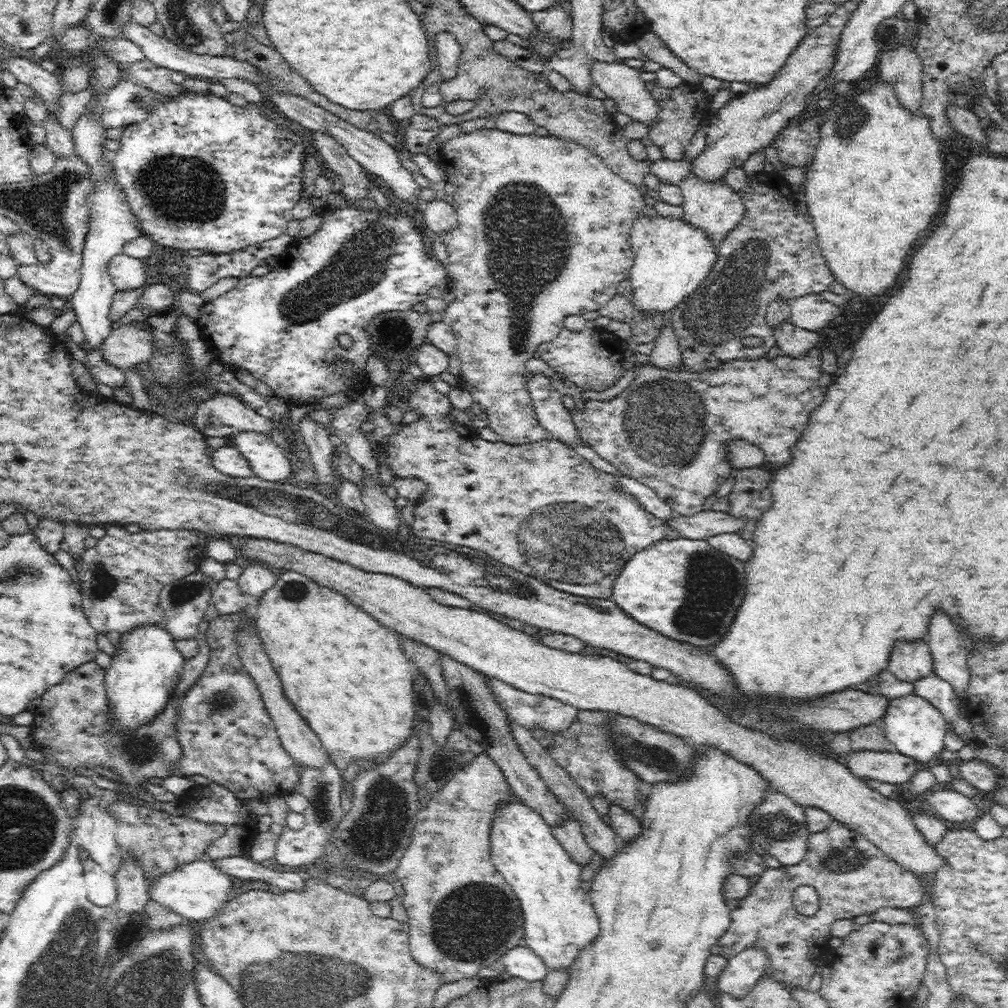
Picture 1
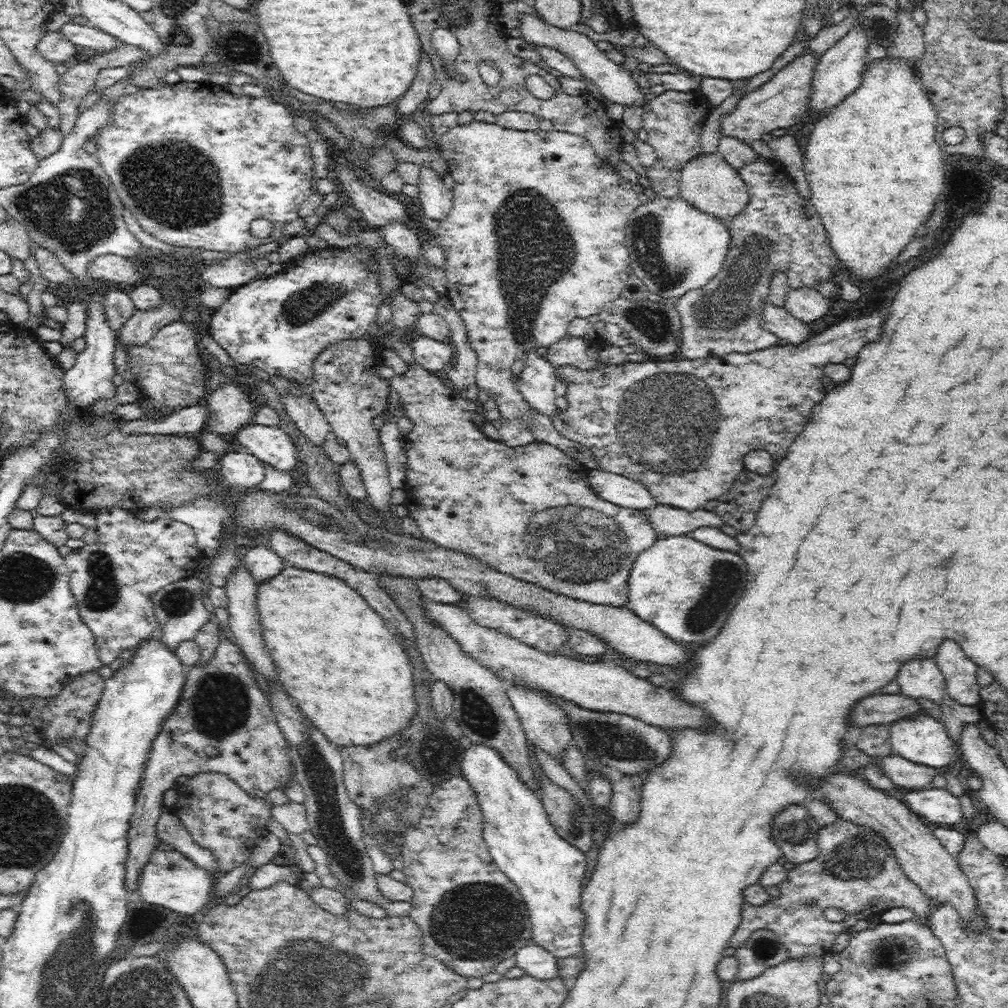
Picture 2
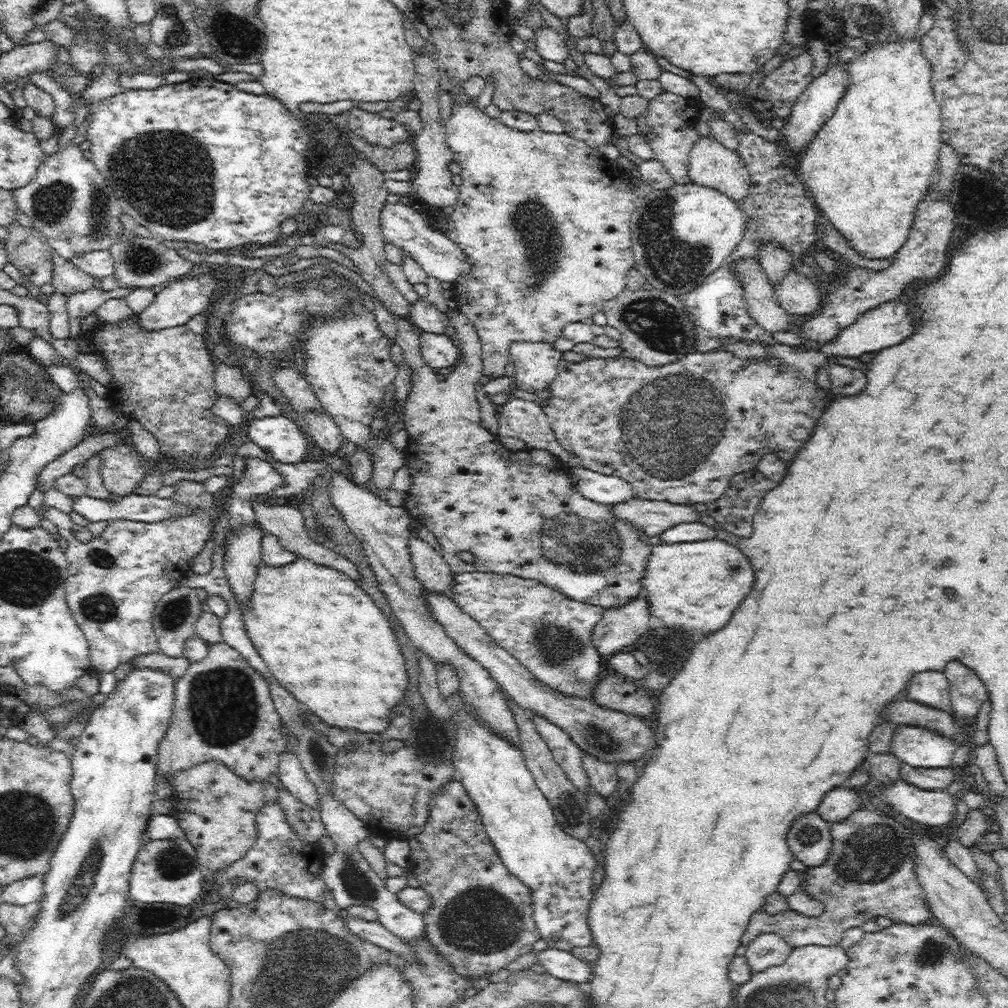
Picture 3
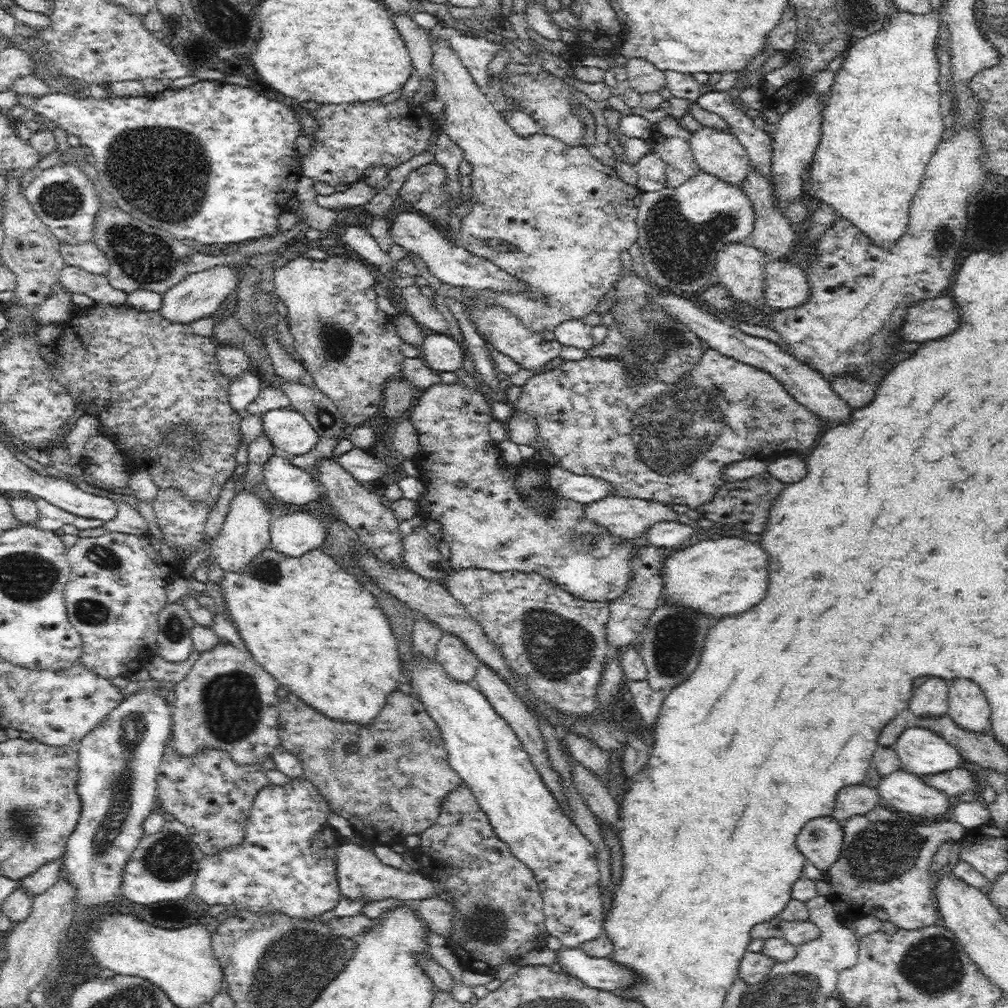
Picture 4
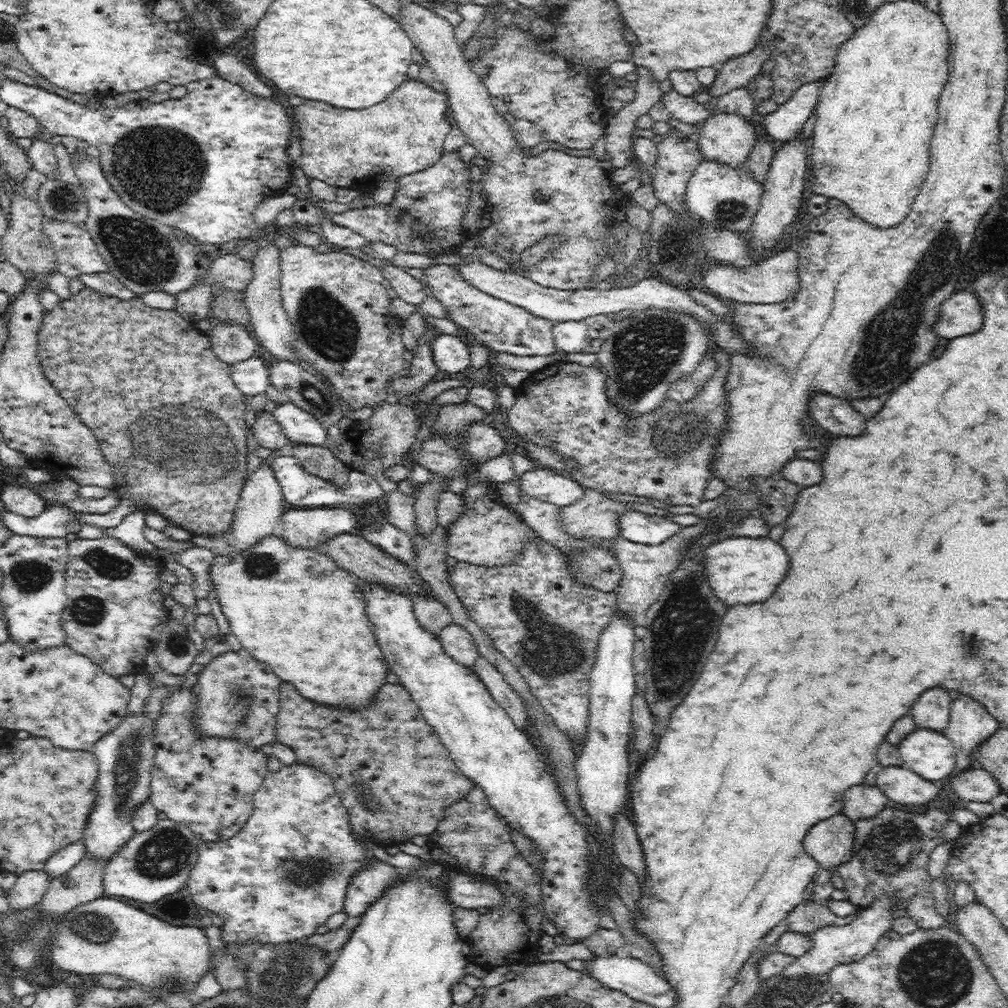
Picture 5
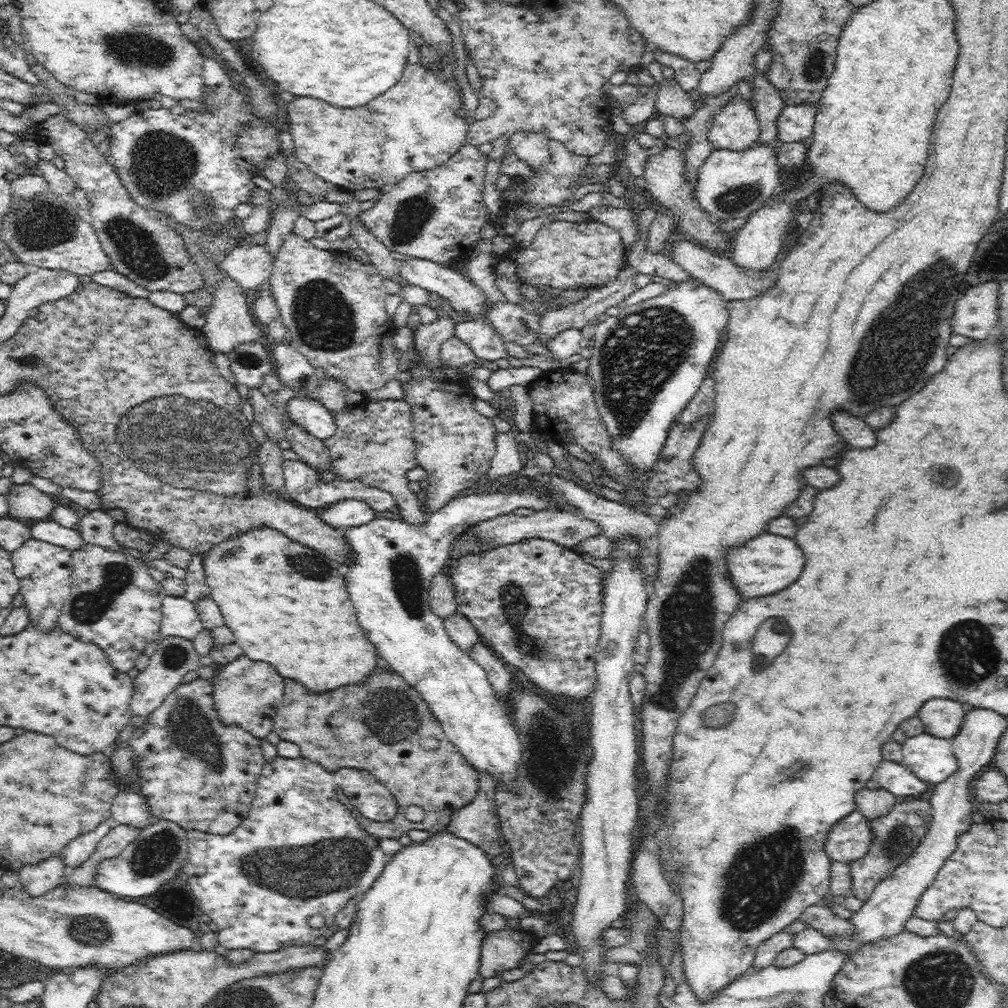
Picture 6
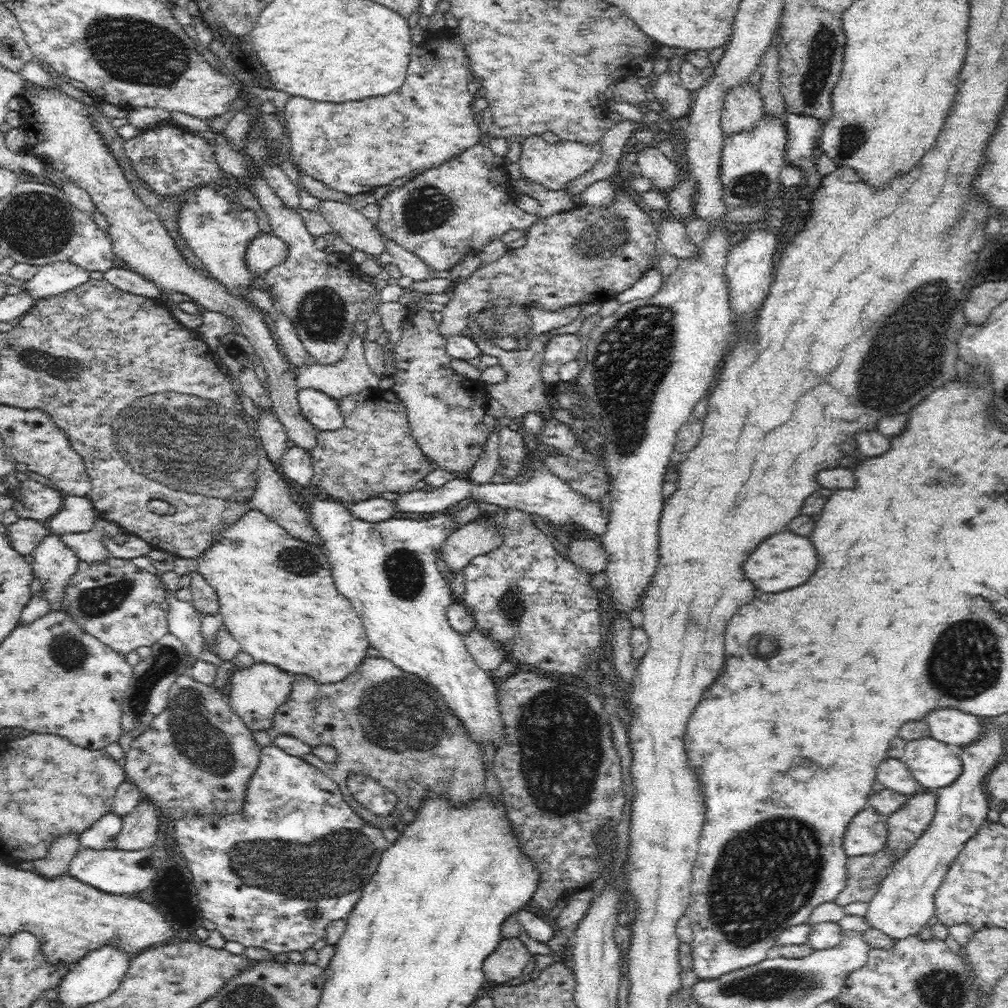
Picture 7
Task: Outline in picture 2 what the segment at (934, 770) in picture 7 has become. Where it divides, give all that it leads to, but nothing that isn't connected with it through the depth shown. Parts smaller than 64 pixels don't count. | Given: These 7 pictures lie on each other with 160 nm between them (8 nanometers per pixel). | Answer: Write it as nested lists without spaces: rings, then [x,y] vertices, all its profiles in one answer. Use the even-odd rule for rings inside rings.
[[[924,711],[916,716],[900,718],[888,726],[893,754],[916,764],[925,764],[939,770],[950,764],[951,753],[954,752],[946,727],[937,718]]]

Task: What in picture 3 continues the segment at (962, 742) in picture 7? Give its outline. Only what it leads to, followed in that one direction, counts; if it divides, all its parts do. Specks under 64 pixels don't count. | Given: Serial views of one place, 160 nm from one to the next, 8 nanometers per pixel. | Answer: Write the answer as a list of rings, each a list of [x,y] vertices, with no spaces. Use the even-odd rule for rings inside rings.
[[[928,670],[928,672],[914,674],[906,692],[909,700],[946,711],[956,718],[951,712],[949,680],[943,671]]]

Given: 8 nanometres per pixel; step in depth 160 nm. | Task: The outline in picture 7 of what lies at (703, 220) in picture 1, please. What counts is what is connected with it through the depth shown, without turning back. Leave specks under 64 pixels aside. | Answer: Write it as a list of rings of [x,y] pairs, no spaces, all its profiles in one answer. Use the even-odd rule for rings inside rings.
[[[750,82],[732,88],[721,110],[720,125],[725,138],[740,131],[748,131],[755,128],[759,120],[764,118],[764,102],[759,92],[759,86],[753,86]]]

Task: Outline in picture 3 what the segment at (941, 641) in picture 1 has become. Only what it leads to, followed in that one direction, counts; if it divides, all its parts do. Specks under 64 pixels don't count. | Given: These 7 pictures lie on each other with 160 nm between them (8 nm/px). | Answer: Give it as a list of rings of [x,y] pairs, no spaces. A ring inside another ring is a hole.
[[[957,660],[944,666],[949,680],[951,712],[959,721],[973,722],[982,704],[989,700],[985,684],[971,668]]]

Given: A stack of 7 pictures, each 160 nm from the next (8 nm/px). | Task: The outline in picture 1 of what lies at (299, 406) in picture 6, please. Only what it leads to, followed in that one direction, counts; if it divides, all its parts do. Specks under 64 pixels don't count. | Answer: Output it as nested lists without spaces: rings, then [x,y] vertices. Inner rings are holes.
[[[244,431],[234,436],[240,454],[250,463],[254,475],[265,481],[278,482],[293,473],[290,459],[268,433]]]

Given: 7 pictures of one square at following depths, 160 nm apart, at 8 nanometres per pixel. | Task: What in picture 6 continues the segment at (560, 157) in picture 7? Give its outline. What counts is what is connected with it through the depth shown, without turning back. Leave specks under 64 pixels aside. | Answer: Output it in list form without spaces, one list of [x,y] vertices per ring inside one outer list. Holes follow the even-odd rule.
[[[514,132],[507,143],[507,150],[513,152],[532,168],[546,167],[546,162],[550,160],[550,152],[548,151],[548,139],[544,134],[538,132]]]

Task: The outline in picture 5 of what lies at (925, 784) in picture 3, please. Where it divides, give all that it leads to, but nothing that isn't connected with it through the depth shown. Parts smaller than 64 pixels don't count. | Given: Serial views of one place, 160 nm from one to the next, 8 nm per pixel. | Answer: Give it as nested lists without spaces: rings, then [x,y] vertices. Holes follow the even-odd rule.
[[[970,768],[951,778],[950,790],[966,802],[987,802],[1002,792],[998,782],[986,770]]]

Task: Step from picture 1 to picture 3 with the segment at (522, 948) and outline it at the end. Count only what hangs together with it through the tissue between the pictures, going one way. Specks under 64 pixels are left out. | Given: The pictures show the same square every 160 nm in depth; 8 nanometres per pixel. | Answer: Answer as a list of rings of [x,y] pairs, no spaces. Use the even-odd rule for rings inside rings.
[[[548,947],[536,953],[538,963],[547,970],[546,973],[563,981],[579,983],[587,986],[592,980],[592,964],[576,958],[570,951]]]

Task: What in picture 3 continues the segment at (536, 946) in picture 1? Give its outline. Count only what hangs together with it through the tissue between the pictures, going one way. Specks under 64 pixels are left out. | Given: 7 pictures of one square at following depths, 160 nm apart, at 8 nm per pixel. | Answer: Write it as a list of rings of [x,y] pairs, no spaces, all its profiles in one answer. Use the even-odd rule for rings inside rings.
[[[456,693],[446,700],[455,712],[453,720],[450,720],[456,738],[451,758],[457,777],[473,800],[473,806],[477,808],[485,832],[502,863],[510,873],[528,885],[528,890],[532,893],[532,916],[540,931],[540,938],[546,941],[548,947],[565,951],[592,945],[592,931],[588,927],[588,908],[595,892],[592,884],[592,876],[596,872],[594,853],[585,840],[571,837],[562,830],[548,799],[534,782],[521,749],[500,737],[498,733],[494,733],[486,723],[480,723],[478,719],[468,715],[468,709],[464,707],[465,699],[460,694]]]

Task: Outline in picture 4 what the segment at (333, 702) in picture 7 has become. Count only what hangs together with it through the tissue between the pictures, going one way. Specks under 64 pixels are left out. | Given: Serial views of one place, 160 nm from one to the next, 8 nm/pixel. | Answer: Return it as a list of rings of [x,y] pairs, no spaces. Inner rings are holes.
[[[394,690],[378,716],[365,725],[330,719],[292,692],[279,700],[280,745],[299,758],[303,777],[318,787],[320,795],[328,801],[333,812],[346,818],[355,833],[370,845],[392,846],[403,843],[410,835],[422,835],[427,828],[436,824],[440,806],[448,793],[464,784],[450,766],[439,726],[427,713],[424,704],[414,696]],[[352,743],[358,749],[350,753],[346,746]]]

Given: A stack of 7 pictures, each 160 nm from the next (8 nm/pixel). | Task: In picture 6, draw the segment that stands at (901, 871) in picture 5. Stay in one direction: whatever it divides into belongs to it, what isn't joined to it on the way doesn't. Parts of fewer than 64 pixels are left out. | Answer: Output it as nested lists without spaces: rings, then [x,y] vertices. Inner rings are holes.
[[[915,799],[896,803],[888,814],[872,819],[870,825],[873,840],[870,848],[861,859],[850,863],[850,875],[852,875],[850,895],[865,903],[878,883],[890,876],[891,872],[899,867],[915,848],[918,848],[920,841],[926,836],[932,813],[931,802],[928,799]]]

